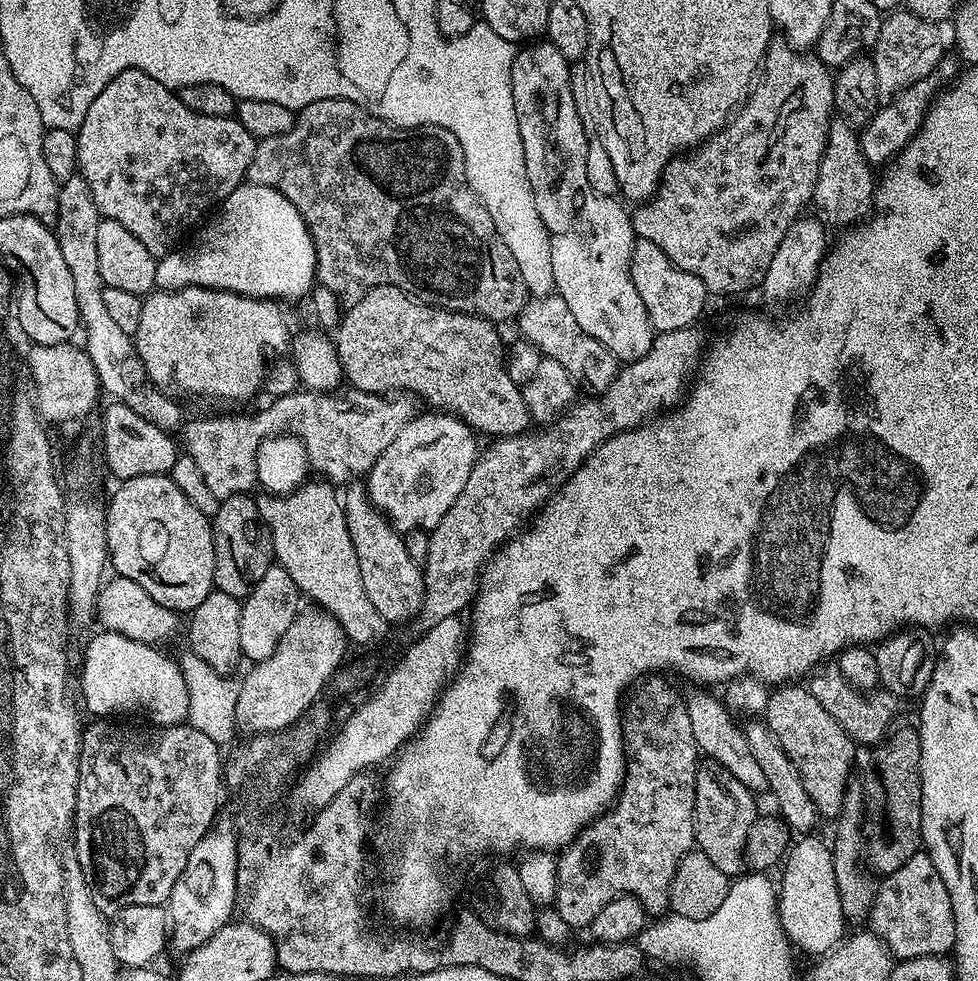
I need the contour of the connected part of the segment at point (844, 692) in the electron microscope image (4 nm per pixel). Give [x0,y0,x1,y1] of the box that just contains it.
[806,662,901,745]

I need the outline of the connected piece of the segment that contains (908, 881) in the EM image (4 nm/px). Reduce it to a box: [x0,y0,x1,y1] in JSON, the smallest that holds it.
[871,854,956,961]

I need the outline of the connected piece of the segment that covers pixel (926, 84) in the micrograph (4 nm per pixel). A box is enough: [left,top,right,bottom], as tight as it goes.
[859,60,958,166]

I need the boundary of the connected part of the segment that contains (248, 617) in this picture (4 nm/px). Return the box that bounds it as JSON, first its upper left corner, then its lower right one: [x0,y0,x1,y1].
[238,562,302,662]

